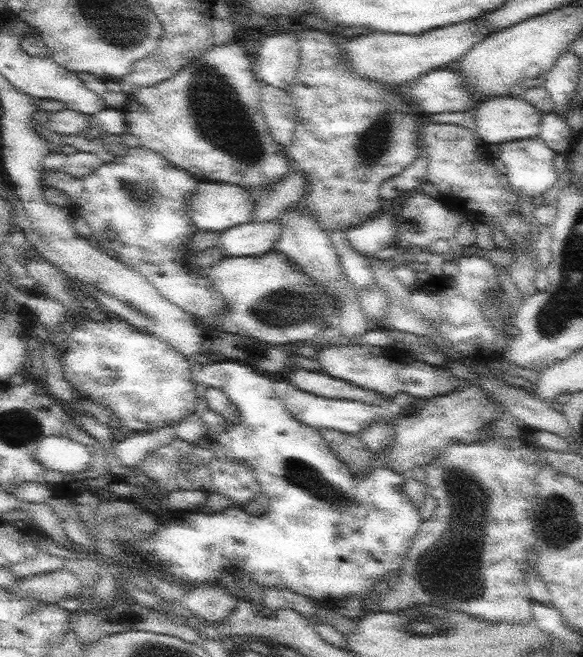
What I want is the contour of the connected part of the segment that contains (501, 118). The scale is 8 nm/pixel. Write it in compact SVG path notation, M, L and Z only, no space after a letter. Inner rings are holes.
M495 96L482 101L476 112L476 131L486 145L502 145L514 140L534 138L540 135L542 113L524 96Z

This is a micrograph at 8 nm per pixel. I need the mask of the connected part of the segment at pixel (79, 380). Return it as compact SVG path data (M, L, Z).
M114 318L104 322L78 322L68 338L68 350L62 356L62 362L64 374L70 380L70 384L76 386L78 396L110 406L120 418L121 424L132 430L146 432L174 426L195 413L197 392L191 373L192 364L188 363L186 357L169 342L158 340L150 334L142 334L124 320Z

